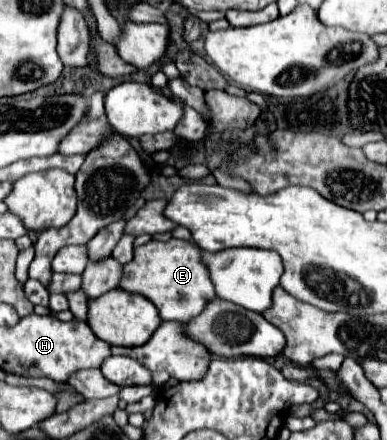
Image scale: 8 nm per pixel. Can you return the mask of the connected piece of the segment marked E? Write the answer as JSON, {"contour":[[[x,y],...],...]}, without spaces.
{"contour":[[[170,239],[170,241],[148,241],[134,249],[134,259],[126,263],[120,287],[130,293],[140,293],[154,301],[162,321],[188,323],[202,313],[208,301],[218,295],[210,281],[210,273],[202,261],[202,249],[194,241]]]}

